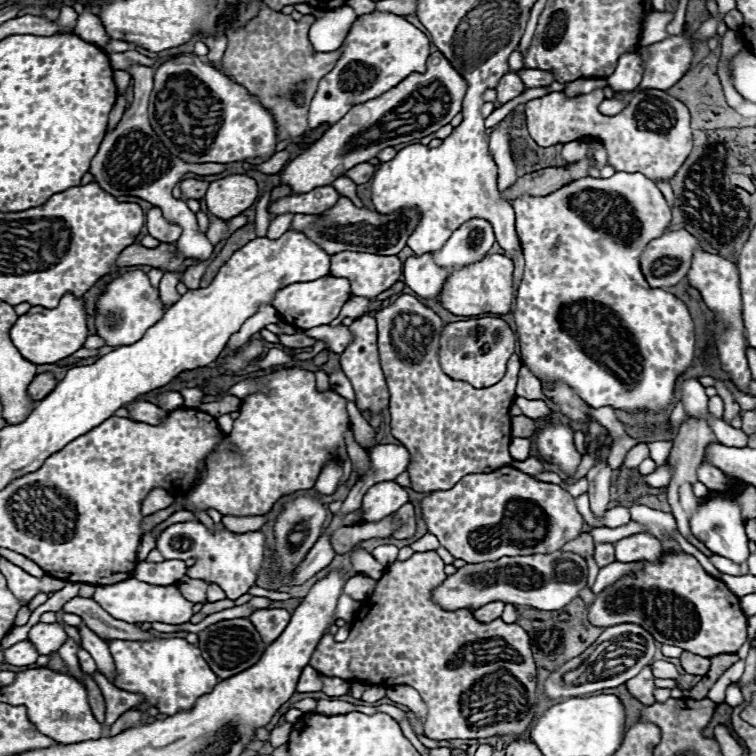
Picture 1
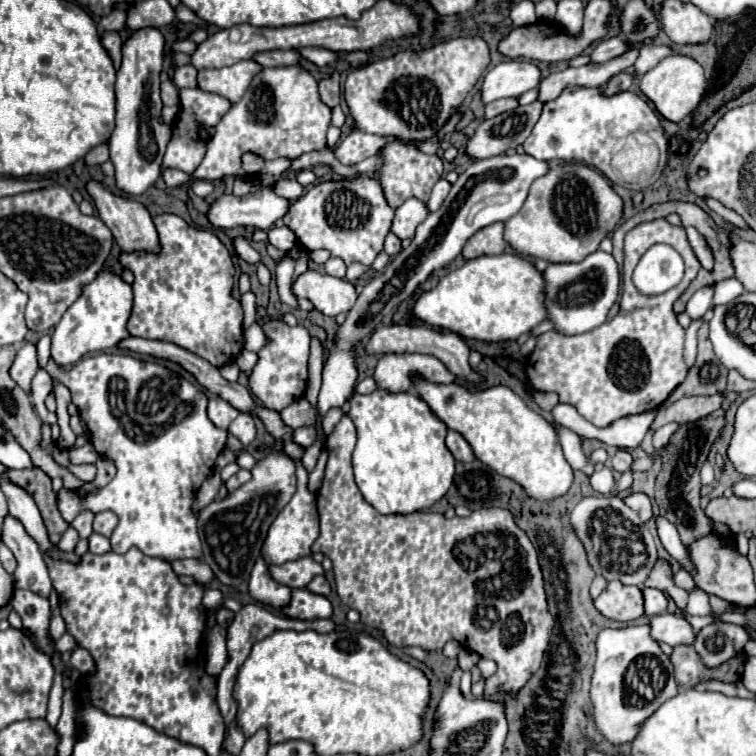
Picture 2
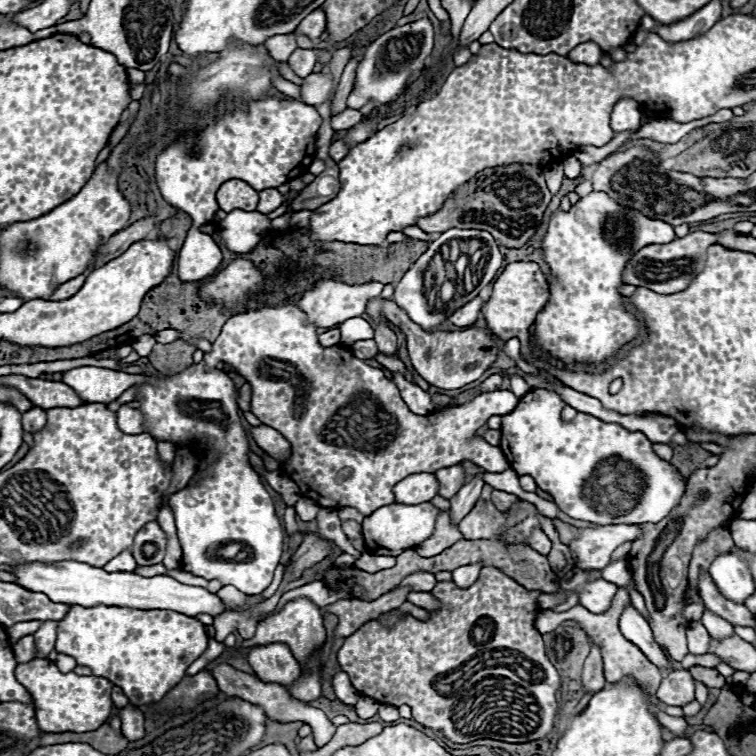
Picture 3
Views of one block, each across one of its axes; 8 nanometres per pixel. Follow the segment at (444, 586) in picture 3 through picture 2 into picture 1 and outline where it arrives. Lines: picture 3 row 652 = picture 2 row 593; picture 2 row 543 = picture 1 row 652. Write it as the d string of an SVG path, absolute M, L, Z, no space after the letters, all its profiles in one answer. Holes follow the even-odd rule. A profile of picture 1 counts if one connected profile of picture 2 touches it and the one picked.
M414 552L408 560L396 560L394 564L390 564L384 572L384 576L378 580L374 592L364 600L362 610L356 614L354 624L350 628L350 636L344 642L334 642L332 634L322 636L316 652L312 654L310 666L314 666L320 674L324 676L336 676L336 678L344 678L344 680L368 680L372 684L384 684L384 686L396 686L396 684L406 684L412 686L420 692L420 696L424 698L426 706L428 706L428 718L426 718L426 726L424 726L424 734L428 738L434 740L468 740L468 738L488 738L488 736L496 736L496 734L514 734L520 736L524 730L530 728L530 724L536 720L538 714L538 696L536 696L536 666L532 660L532 650L530 650L530 640L528 634L518 626L518 624L506 624L500 618L492 620L488 624L478 622L470 610L442 610L438 604L434 604L430 600L430 592L434 590L434 586L438 586L442 580L446 578L444 574L444 562L442 558L434 552Z

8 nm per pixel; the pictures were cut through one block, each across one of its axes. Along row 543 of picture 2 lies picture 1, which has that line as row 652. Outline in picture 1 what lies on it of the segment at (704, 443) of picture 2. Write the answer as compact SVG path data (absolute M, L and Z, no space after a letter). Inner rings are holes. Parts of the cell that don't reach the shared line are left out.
M682 652L680 662L682 662L682 668L688 674L694 674L694 676L704 676L708 672L708 668L710 668L710 658L696 656L692 652Z

